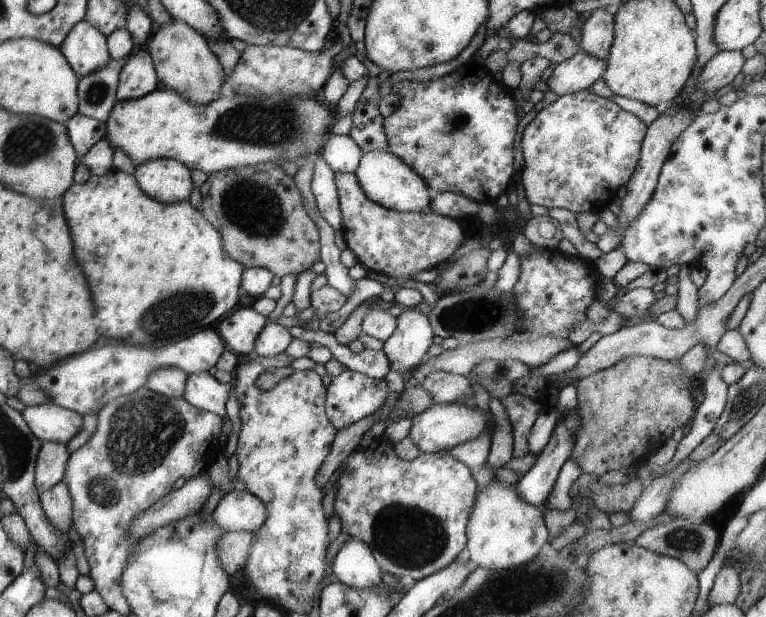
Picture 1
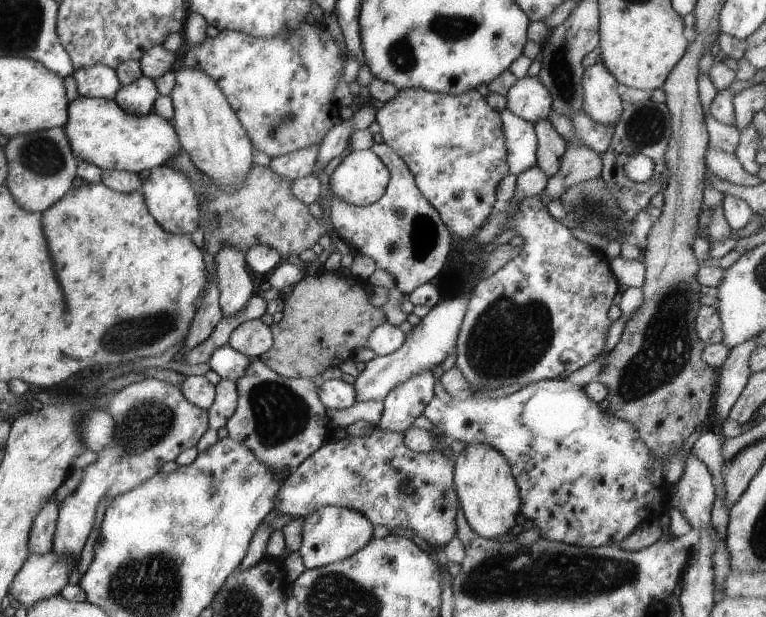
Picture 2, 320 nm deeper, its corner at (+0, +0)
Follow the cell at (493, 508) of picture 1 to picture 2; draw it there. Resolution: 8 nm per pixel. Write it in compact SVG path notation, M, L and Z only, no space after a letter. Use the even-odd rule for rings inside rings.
M469 443L453 459L452 481L458 506L471 530L484 539L507 532L519 514L520 498L506 458L488 444Z

